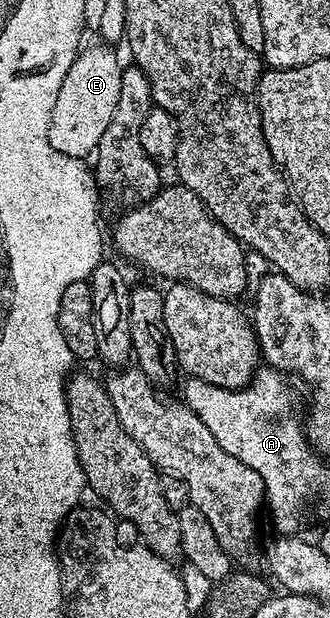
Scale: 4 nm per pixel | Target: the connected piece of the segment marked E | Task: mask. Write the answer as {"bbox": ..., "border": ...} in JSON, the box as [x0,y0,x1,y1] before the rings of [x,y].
{"bbox":[49,45,125,159],"border":[[[98,45],[88,50],[87,47],[80,49],[75,55],[65,80],[61,80],[57,104],[53,104],[53,116],[49,120],[49,144],[53,144],[53,148],[65,156],[86,159],[94,155],[101,136],[105,136],[105,128],[109,128],[109,120],[113,120],[113,112],[117,112],[125,66],[119,63],[110,45]]]}

